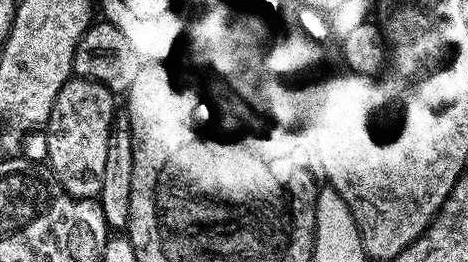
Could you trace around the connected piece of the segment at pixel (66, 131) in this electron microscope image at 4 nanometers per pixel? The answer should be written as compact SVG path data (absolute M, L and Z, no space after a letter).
M71 77L65 82L52 104L50 121L44 127L44 135L47 142L48 165L54 169L58 182L63 191L72 198L97 199L100 192L100 184L104 180L104 164L108 161L108 144L110 143L110 131L115 129L114 122L114 98L115 91L110 90L101 82L93 78Z

